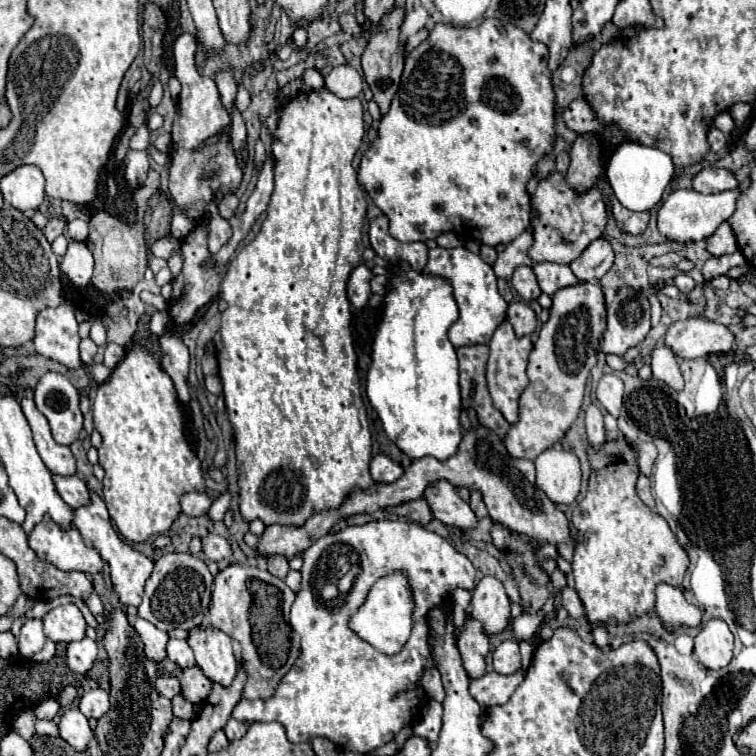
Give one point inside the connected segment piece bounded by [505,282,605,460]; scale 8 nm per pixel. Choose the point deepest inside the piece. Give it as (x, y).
(566, 350)

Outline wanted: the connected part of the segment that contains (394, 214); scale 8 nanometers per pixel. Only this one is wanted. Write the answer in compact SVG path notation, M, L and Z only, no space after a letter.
M495 18L483 20L477 28L459 28L449 24L437 24L427 40L423 40L407 58L405 58L405 70L401 76L399 92L395 94L389 112L381 118L377 140L369 146L361 160L359 168L359 182L365 186L373 202L385 212L389 218L389 232L393 238L401 242L413 242L413 240L435 240L441 232L453 230L457 234L463 234L461 238L475 238L483 244L497 246L497 244L509 244L515 236L519 236L531 220L531 198L527 194L527 182L535 174L537 162L553 150L555 144L555 94L551 86L551 72L547 68L547 46L541 42L533 42L527 32L513 24L503 24Z

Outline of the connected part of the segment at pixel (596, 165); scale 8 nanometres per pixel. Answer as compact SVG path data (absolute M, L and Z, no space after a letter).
M579 134L571 148L567 186L573 192L587 192L597 184L601 174L605 174L601 164L601 144L593 134Z

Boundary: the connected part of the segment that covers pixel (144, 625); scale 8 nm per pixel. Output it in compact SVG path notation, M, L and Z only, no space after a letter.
M141 618L135 620L133 628L139 634L139 640L143 642L143 652L147 656L147 660L155 662L157 664L157 672L163 674L161 662L167 658L167 652L165 652L165 646L167 646L167 640L169 640L167 632L155 628L151 622L141 620Z

